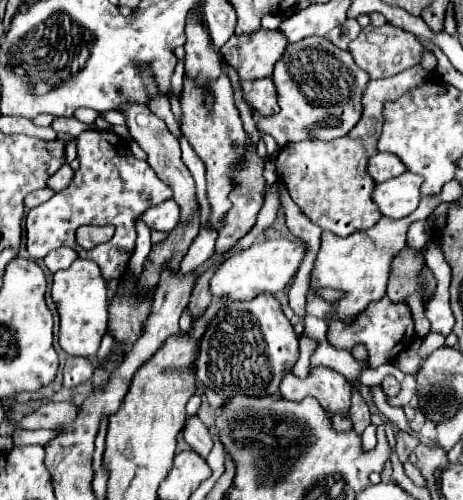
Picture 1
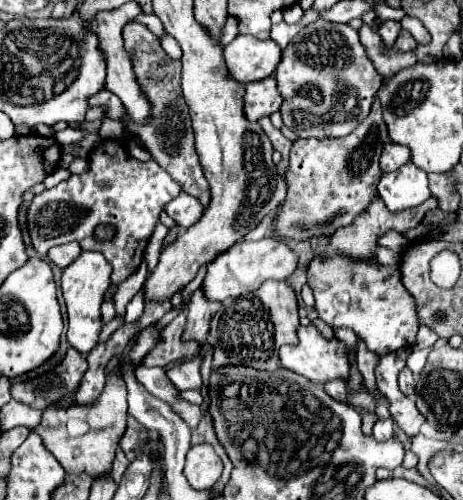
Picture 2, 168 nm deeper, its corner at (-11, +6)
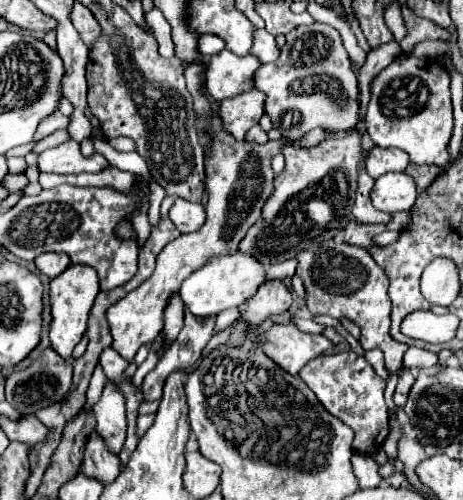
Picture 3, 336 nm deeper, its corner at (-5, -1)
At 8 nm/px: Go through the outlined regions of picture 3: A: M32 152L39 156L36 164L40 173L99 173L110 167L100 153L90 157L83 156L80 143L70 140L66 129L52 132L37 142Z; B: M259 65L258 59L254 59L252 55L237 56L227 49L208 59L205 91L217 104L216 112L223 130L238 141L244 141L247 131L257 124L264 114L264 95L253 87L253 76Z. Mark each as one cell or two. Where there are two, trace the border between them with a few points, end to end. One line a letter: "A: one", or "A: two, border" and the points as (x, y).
A: two, border (69, 140), (67, 139), (63, 143), (44, 149), (38, 154)
B: two, border (253, 89), (251, 88), (232, 97), (226, 97), (217, 104)

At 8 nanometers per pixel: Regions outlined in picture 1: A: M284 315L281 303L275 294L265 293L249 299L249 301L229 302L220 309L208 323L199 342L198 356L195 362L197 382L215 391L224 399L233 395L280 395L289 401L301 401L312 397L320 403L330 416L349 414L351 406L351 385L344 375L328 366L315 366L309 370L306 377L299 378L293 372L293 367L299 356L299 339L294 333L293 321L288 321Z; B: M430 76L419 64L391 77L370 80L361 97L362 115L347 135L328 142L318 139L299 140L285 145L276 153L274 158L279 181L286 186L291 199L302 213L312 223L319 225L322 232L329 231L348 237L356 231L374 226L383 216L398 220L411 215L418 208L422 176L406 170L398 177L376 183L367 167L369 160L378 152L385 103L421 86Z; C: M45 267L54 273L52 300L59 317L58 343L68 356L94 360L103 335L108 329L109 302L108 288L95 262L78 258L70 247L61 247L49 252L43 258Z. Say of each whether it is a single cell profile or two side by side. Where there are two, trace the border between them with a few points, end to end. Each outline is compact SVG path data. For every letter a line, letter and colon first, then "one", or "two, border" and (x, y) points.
A: two, border (292, 370), (279, 383), (279, 394)
B: two, border (377, 183), (371, 191), (371, 200), (382, 216)
C: two, border (77, 257), (66, 269), (57, 270), (54, 273)

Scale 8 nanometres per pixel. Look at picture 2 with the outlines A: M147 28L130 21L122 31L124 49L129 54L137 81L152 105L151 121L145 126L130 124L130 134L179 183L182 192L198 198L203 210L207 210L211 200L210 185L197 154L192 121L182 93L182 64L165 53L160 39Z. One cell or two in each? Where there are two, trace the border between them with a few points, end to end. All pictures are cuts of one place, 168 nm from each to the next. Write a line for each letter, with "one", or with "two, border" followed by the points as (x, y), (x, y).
A: one

